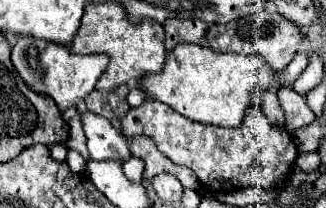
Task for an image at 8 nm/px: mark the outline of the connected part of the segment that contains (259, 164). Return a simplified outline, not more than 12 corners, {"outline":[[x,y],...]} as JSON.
{"outline":[[145,99],[121,119],[213,191],[283,185],[293,137],[251,105],[239,129]]}

